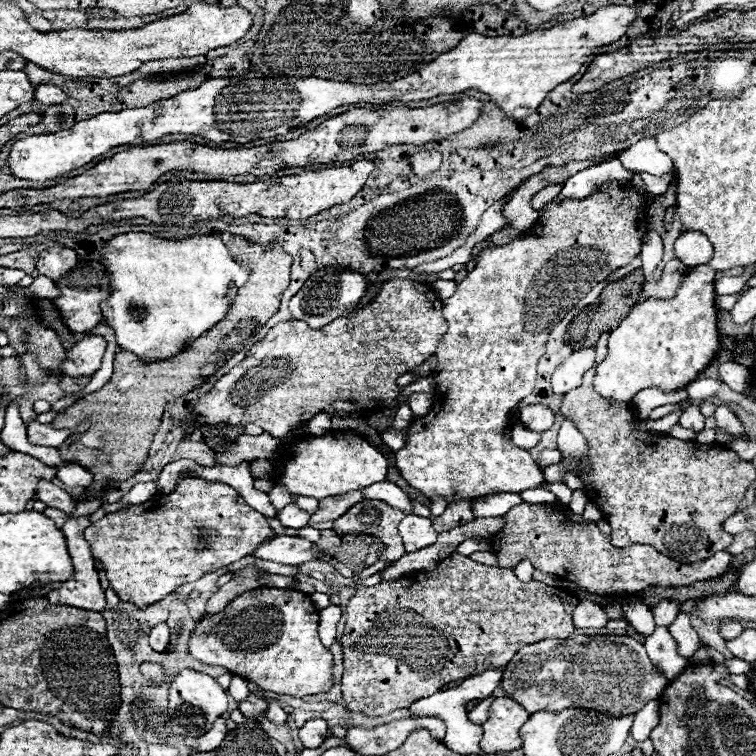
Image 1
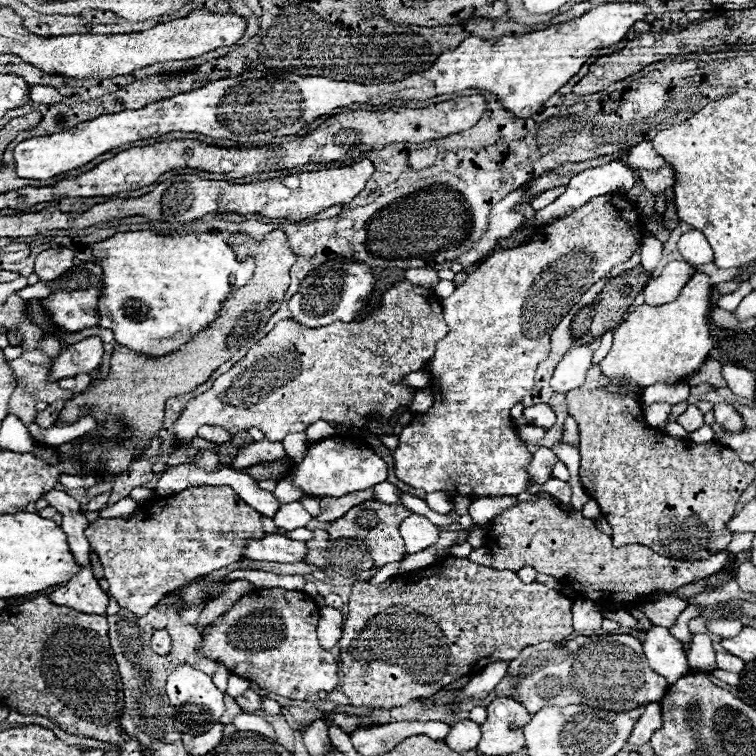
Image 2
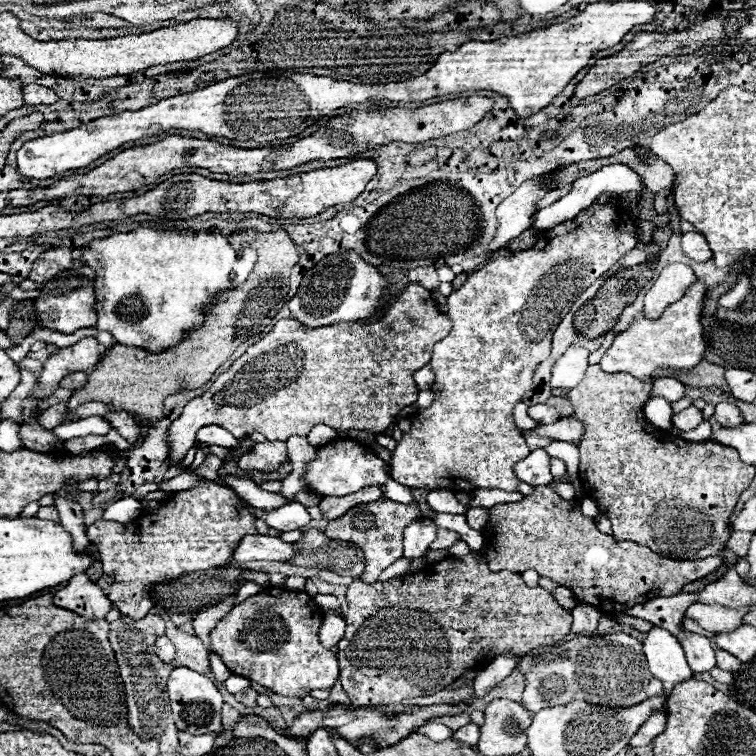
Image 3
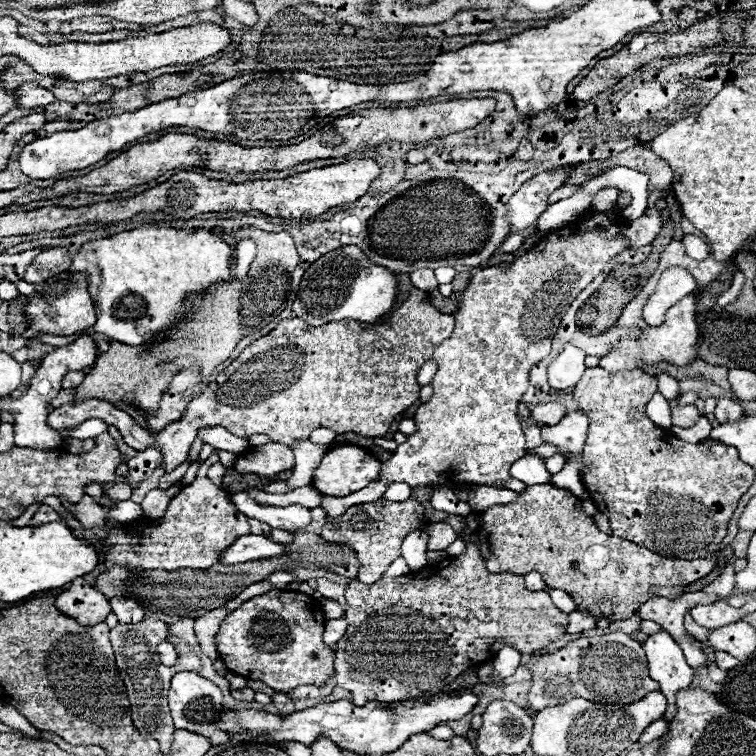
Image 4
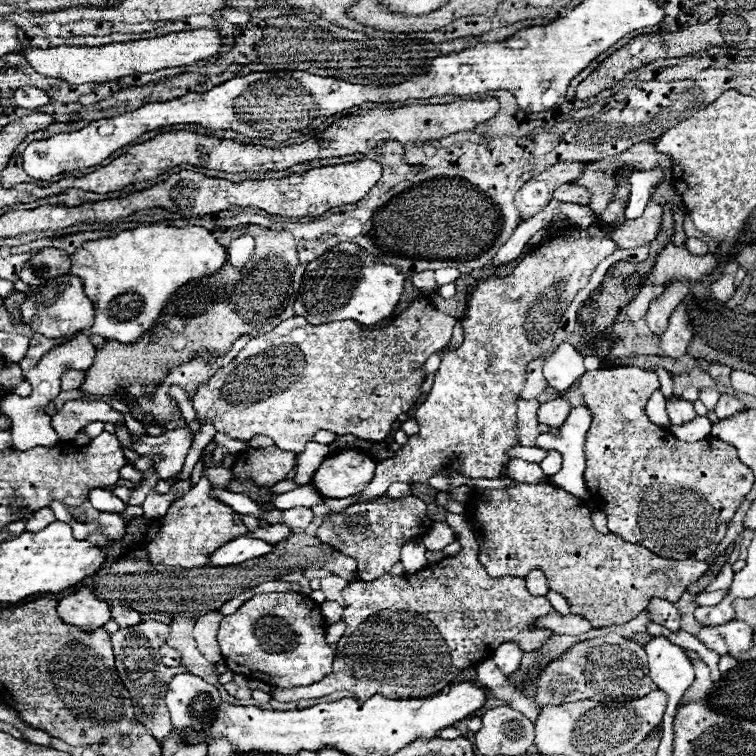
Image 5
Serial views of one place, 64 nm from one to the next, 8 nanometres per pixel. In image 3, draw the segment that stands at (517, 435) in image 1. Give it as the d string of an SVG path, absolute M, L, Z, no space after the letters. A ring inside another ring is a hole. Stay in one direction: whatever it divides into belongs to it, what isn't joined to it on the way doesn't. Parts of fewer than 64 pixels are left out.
M564 416L562 420L558 420L556 424L548 424L548 426L536 426L532 432L538 436L552 436L554 440L564 440L564 442L572 442L578 444L582 438L582 424L580 420L576 420L574 416Z

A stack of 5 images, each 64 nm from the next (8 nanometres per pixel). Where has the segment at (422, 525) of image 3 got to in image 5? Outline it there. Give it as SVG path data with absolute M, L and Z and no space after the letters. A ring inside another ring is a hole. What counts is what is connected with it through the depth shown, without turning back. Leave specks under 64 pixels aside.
M414 538L412 542L406 542L402 546L402 564L408 574L414 574L428 566L424 554L426 554L426 546L422 544L420 538Z

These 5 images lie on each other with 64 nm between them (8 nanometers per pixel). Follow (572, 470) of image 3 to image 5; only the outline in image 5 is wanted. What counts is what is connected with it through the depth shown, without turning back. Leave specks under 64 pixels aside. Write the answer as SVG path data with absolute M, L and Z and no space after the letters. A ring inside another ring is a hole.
M516 446L508 454L514 456L514 458L522 458L522 460L530 460L530 462L540 462L548 454L548 450L534 448L534 446Z

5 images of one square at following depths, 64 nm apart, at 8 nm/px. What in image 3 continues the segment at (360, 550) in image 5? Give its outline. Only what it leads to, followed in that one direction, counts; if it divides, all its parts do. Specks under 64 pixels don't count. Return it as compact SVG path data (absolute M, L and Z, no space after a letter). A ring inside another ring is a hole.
M378 500L378 502L368 502L366 506L350 508L342 518L332 520L326 526L324 534L332 540L348 540L348 542L358 544L366 556L366 570L360 580L366 584L374 584L384 568L388 568L392 562L402 558L404 526L408 526L418 516L420 516L418 506L406 506L406 504L398 504L398 502Z

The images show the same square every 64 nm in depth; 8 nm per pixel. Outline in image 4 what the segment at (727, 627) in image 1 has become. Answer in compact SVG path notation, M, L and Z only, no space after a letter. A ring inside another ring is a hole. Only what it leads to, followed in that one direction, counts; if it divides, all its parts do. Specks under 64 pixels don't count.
M724 600L714 602L714 604L698 604L698 606L690 608L690 616L694 618L694 622L708 628L708 630L738 622L750 612L754 612L754 610L738 610L738 608L728 606Z

